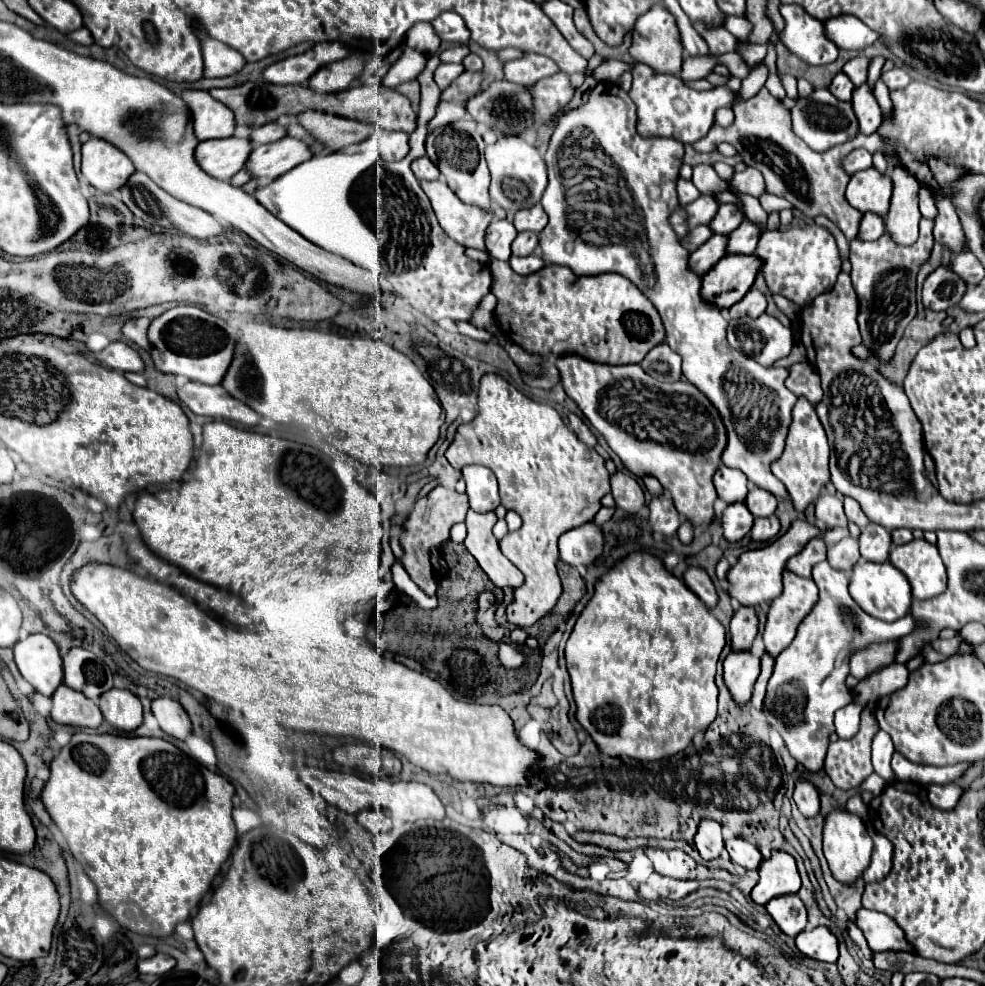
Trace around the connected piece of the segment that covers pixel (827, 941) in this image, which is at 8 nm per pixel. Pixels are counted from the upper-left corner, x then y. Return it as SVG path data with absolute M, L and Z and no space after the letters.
M827 927L805 929L795 937L795 941L797 941L797 949L811 959L835 963L837 957L839 957L837 937Z

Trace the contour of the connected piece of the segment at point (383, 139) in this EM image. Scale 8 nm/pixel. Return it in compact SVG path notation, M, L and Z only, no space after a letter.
M377 129L367 141L359 143L363 147L375 147L375 153L383 161L399 161L409 153L409 135L403 131L381 131Z

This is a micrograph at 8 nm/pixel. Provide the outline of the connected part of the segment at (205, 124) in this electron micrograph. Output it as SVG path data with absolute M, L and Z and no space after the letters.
M185 89L183 99L187 101L193 113L195 135L199 141L231 137L235 131L235 117L227 105L215 101L207 91L201 89Z

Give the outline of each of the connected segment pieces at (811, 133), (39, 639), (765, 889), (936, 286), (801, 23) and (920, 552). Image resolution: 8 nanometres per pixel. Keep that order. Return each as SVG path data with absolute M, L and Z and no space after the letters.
M815 89L815 93L807 99L799 97L797 105L791 109L791 117L795 135L801 137L815 151L827 151L829 147L845 143L859 133L859 123L851 109L851 103L835 99L829 89Z
M45 633L29 635L15 647L15 663L21 675L45 697L51 697L63 683L63 667L57 645Z
M773 851L771 859L761 863L759 875L761 879L751 891L751 899L759 905L785 893L797 893L801 887L795 859L785 851Z
M941 265L925 279L923 305L933 311L945 311L949 307L959 305L965 289L967 283L959 275L951 273L949 267Z
M782 4L780 13L785 19L785 29L779 39L799 59L809 65L829 65L837 59L839 49L827 39L823 21L813 19L803 7L796 4Z
M925 539L893 547L889 561L909 579L915 599L931 599L947 589L947 573L937 547Z

